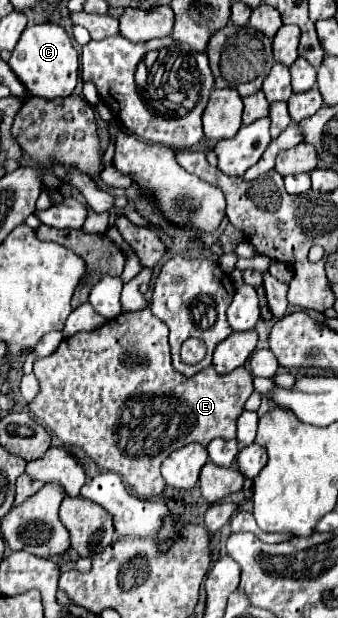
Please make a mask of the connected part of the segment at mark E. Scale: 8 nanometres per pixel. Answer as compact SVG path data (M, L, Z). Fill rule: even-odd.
M150 307L122 313L94 331L82 331L64 339L52 355L34 363L34 375L40 381L40 393L30 401L30 411L36 419L64 441L64 445L82 447L98 467L120 475L142 499L158 497L164 491L166 483L160 475L160 465L174 449L188 443L208 447L208 443L216 437L236 439L236 419L254 391L250 385L252 375L244 367L238 367L228 375L218 375L212 367L206 367L194 377L184 377L176 371L170 359L168 327L152 315ZM156 393L158 407L150 407L150 399L146 395ZM136 395L148 405L136 405Z

